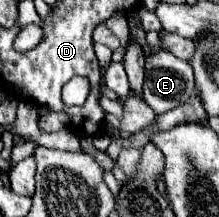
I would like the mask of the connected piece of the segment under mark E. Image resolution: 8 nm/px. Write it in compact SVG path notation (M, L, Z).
M159 50L145 58L143 100L163 114L183 102L195 92L193 68L189 62L179 60L169 50Z

